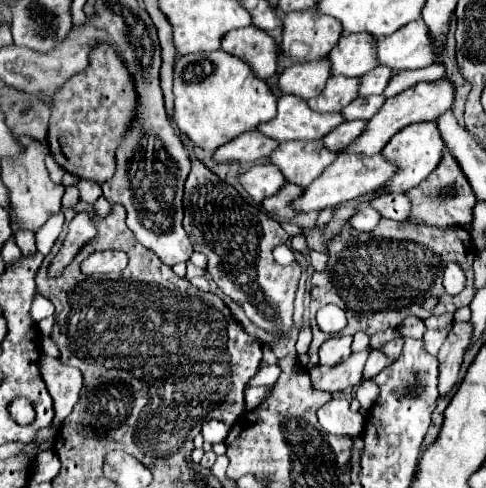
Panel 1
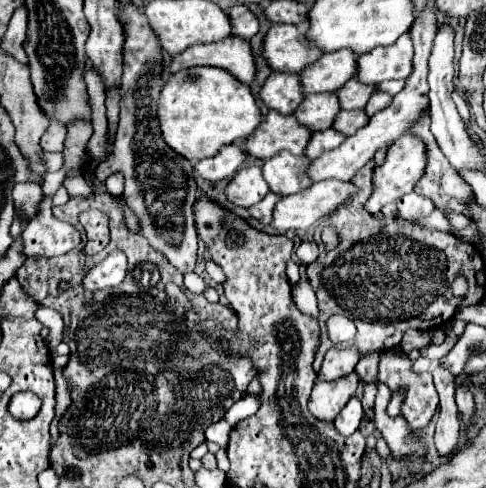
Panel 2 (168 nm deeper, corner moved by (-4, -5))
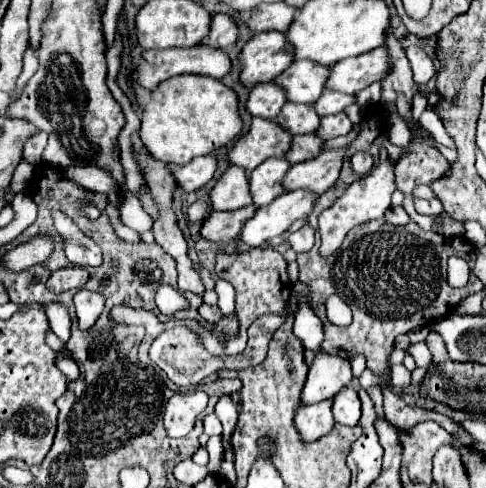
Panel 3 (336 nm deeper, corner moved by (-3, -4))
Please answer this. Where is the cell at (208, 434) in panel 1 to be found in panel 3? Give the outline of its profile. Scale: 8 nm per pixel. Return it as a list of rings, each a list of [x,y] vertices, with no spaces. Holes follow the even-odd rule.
[[[214,413],[204,417],[204,433],[206,435],[222,435],[222,425]]]

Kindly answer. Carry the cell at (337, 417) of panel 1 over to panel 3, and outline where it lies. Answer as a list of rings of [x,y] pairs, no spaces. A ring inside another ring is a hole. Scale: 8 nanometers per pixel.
[[[352,387],[342,389],[334,397],[332,411],[334,411],[336,423],[346,425],[346,427],[354,427],[358,423],[358,419],[360,419],[360,399],[358,399],[358,393]]]

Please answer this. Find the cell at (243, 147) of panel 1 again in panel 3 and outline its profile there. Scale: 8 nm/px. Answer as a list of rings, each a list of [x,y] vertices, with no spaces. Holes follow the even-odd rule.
[[[204,155],[204,157],[192,159],[188,165],[176,167],[174,173],[176,173],[176,181],[178,181],[180,189],[190,193],[190,191],[204,187],[214,177],[216,169],[218,169],[218,157]]]

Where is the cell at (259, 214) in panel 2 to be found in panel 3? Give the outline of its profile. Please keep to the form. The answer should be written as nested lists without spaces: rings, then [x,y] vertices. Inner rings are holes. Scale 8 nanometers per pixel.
[[[248,205],[234,211],[214,211],[202,225],[202,235],[212,241],[230,241],[240,235],[246,221],[256,213],[256,205]]]

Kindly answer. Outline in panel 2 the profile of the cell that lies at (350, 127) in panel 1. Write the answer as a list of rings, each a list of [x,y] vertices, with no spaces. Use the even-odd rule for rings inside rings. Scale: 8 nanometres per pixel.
[[[333,128],[321,130],[321,132],[313,132],[313,134],[311,134],[311,140],[309,140],[309,146],[305,148],[305,156],[307,156],[309,160],[315,160],[315,158],[321,156],[323,152],[337,148],[343,140],[345,140],[345,134],[341,134],[341,132],[333,130]]]

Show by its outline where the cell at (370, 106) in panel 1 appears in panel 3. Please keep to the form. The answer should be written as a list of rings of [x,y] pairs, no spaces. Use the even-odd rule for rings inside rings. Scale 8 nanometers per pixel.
[[[336,113],[336,115],[326,115],[320,121],[320,129],[316,131],[318,137],[322,137],[324,141],[338,137],[338,135],[346,135],[352,129],[352,123],[348,119],[346,113]]]

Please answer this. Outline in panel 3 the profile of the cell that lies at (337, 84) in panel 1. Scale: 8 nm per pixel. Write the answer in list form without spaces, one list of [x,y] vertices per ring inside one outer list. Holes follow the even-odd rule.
[[[286,103],[276,121],[294,135],[316,133],[320,127],[320,115],[316,113],[314,105],[304,105],[304,103]]]

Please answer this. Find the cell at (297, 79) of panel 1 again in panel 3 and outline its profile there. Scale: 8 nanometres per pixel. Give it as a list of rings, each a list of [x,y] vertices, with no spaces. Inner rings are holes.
[[[274,81],[272,83],[258,83],[250,91],[250,97],[246,101],[246,109],[254,117],[274,119],[276,115],[280,115],[280,109],[286,101],[288,101],[286,91],[278,83],[276,85],[274,85]]]

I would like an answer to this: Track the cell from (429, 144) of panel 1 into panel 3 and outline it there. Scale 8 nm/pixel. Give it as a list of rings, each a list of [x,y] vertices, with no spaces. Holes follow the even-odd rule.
[[[380,153],[380,163],[376,167],[372,167],[372,171],[368,175],[364,175],[362,179],[354,181],[346,193],[330,207],[324,209],[320,215],[320,235],[322,235],[322,257],[332,255],[344,241],[348,229],[354,229],[366,221],[372,219],[382,219],[386,209],[390,207],[390,197],[392,193],[398,189],[396,187],[396,175],[394,175],[394,167],[396,163],[390,161],[388,153]]]

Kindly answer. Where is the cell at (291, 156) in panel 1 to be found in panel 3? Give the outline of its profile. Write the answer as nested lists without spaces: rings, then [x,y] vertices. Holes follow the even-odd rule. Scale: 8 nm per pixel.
[[[270,157],[250,173],[250,189],[252,189],[254,205],[264,207],[282,193],[286,193],[282,179],[290,167],[292,165],[284,157],[282,159]]]

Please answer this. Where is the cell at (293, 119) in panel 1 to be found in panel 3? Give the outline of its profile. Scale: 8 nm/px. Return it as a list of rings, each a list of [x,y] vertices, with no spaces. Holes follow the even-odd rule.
[[[254,117],[250,131],[242,135],[228,153],[230,163],[254,171],[268,157],[284,157],[290,151],[292,133],[282,129],[276,121]]]

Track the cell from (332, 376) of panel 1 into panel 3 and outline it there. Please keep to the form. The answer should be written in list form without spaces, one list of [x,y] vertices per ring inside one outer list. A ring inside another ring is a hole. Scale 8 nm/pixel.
[[[324,399],[314,405],[302,405],[296,413],[296,429],[300,431],[302,441],[316,441],[316,437],[322,437],[334,427],[334,413],[332,413],[332,401]]]

